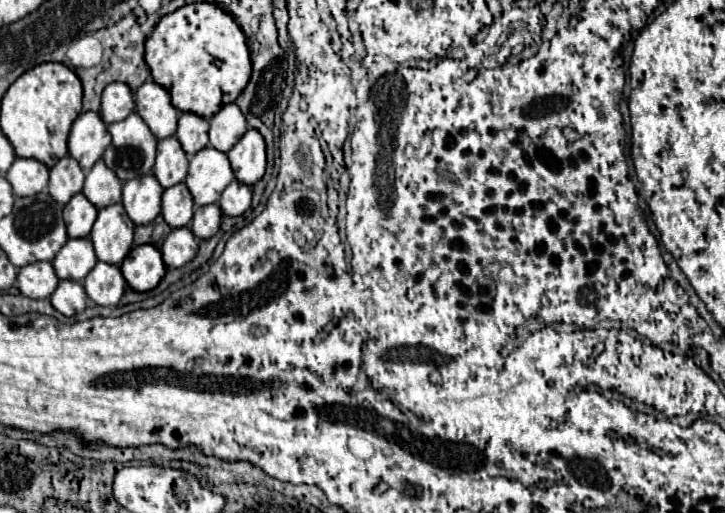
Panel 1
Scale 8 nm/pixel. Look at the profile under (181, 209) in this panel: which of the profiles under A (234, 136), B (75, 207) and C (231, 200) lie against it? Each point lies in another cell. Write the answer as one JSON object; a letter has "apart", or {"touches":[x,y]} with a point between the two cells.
{"A":"apart","B":"apart","C":"apart"}

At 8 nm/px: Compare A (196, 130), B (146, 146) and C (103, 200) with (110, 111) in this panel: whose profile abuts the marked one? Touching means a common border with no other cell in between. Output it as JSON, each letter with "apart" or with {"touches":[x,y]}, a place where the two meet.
{"A":"apart","B":{"touches":[120,120]},"C":"apart"}

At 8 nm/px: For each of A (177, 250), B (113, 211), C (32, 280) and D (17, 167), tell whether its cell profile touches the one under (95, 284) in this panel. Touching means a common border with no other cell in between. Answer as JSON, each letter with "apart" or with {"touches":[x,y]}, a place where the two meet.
{"A":"apart","B":{"touches":[108,263]},"C":"apart","D":"apart"}

